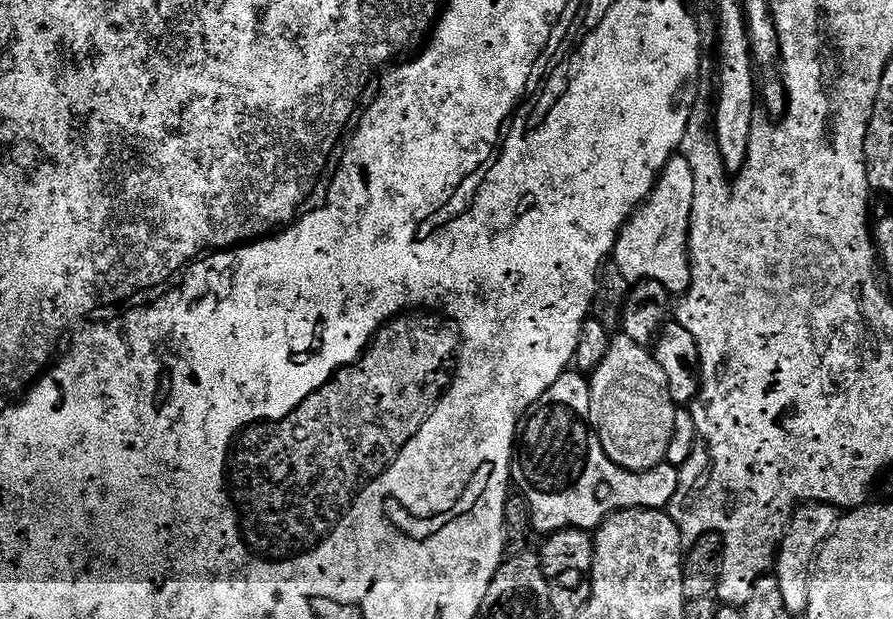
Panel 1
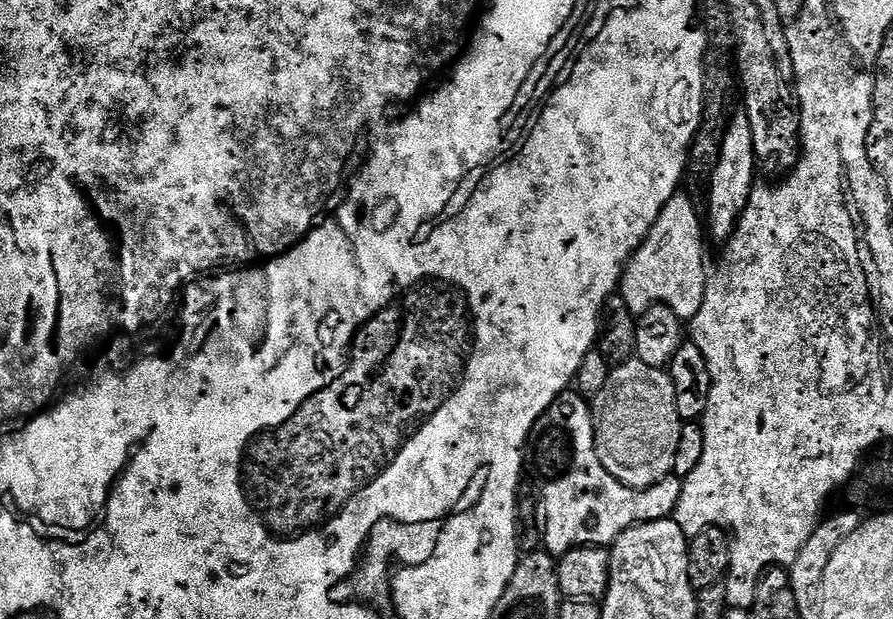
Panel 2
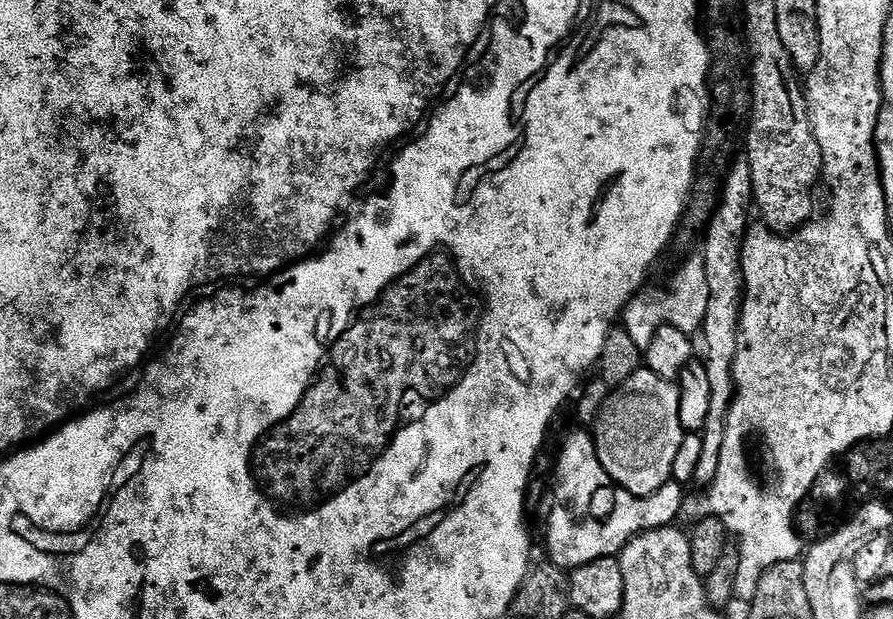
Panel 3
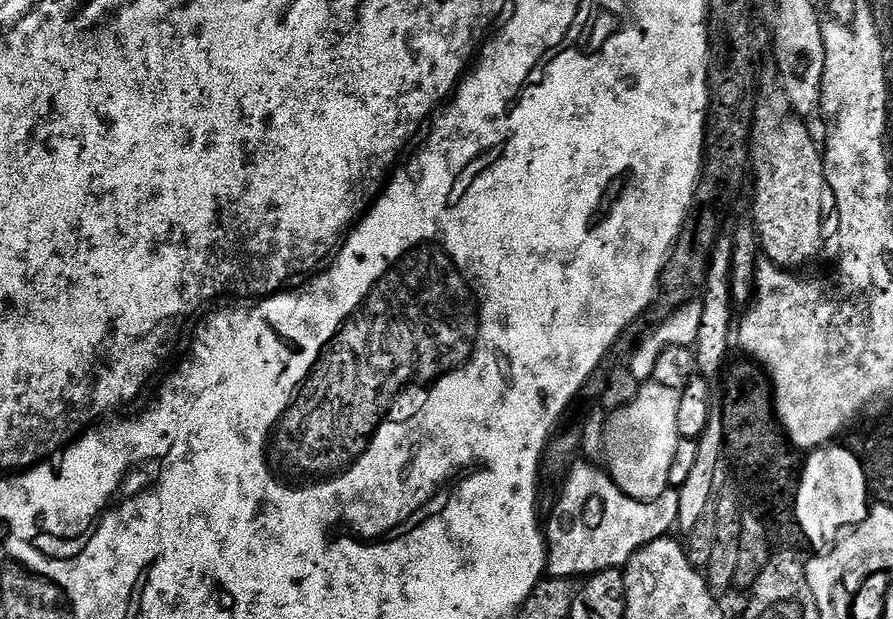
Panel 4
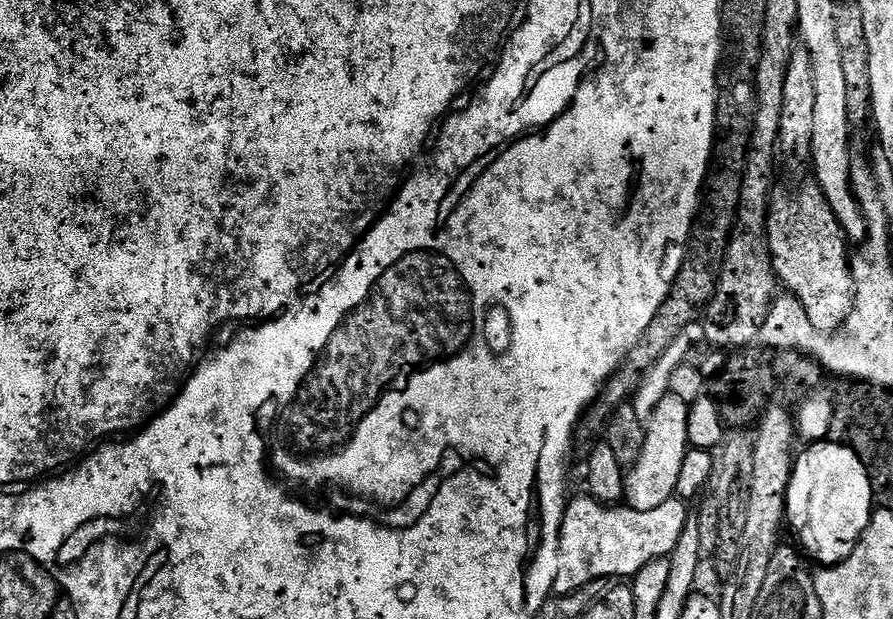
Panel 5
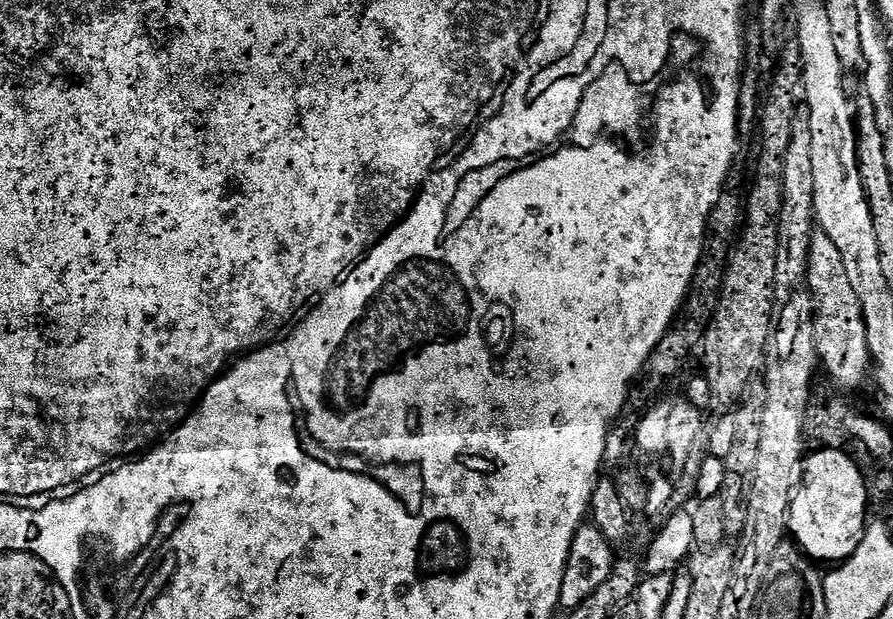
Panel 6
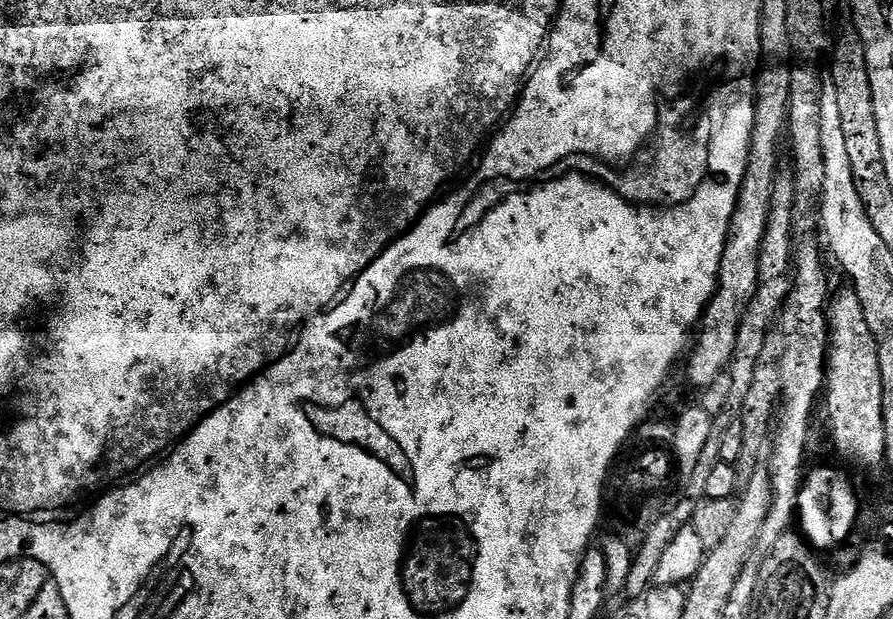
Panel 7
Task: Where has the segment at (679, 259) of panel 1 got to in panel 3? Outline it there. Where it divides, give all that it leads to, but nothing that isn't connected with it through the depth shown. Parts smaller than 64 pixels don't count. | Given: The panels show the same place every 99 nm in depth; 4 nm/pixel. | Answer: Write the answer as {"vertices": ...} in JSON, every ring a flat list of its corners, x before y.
{"vertices":[[689,255,684,265,668,280,668,288,645,287,633,296,622,313,622,326,638,342,641,350,650,346,650,338,658,334,662,326,674,326,689,334,696,334,704,327,706,309,710,303,710,286,706,282,706,266,703,255]]}

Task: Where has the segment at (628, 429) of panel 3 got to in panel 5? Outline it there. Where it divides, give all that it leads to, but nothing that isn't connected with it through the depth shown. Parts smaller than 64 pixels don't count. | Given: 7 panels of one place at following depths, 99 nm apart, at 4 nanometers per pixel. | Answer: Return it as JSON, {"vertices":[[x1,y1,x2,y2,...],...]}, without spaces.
{"vertices":[[671,394,662,398,654,410,654,414,646,422,646,435,642,454,638,462,624,477,624,500,627,507,634,510,658,510,662,502,676,496,678,474,682,470,682,462,690,451,688,443,688,410,689,404,682,398]]}

